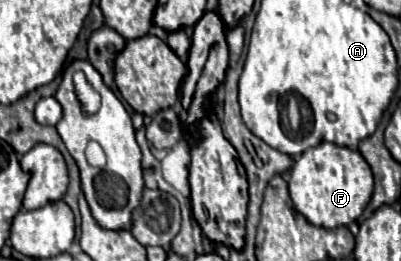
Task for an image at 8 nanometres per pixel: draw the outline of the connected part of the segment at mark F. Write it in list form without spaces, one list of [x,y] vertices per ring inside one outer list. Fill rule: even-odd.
[[[320,143],[304,151],[290,171],[290,197],[298,213],[312,225],[334,229],[356,221],[372,195],[372,171],[358,151],[336,143]]]

